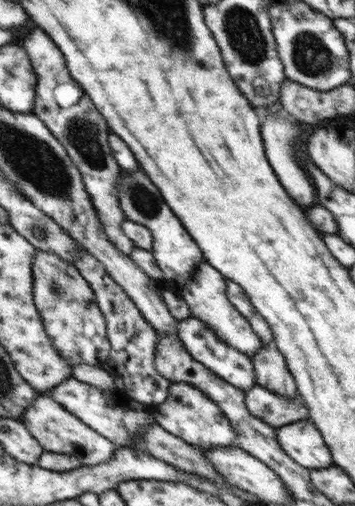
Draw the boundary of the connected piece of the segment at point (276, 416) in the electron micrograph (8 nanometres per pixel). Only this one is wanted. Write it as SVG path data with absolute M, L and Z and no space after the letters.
M258 384L244 393L248 411L276 430L286 424L309 420L309 408L306 407L301 395L288 398Z

